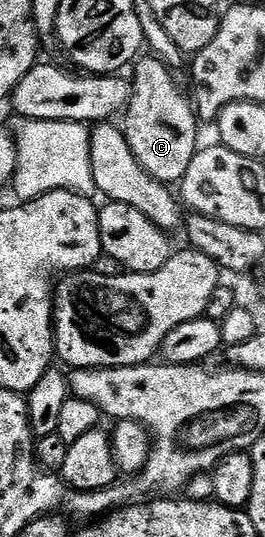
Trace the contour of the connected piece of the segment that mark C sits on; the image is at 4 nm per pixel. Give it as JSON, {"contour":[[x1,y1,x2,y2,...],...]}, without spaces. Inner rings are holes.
{"contour":[[142,56,132,69,129,103,123,113,125,142,131,147,134,159,148,177,162,183,180,182,199,148,199,118,194,106,179,93,172,78,172,70,166,68,158,57]]}

